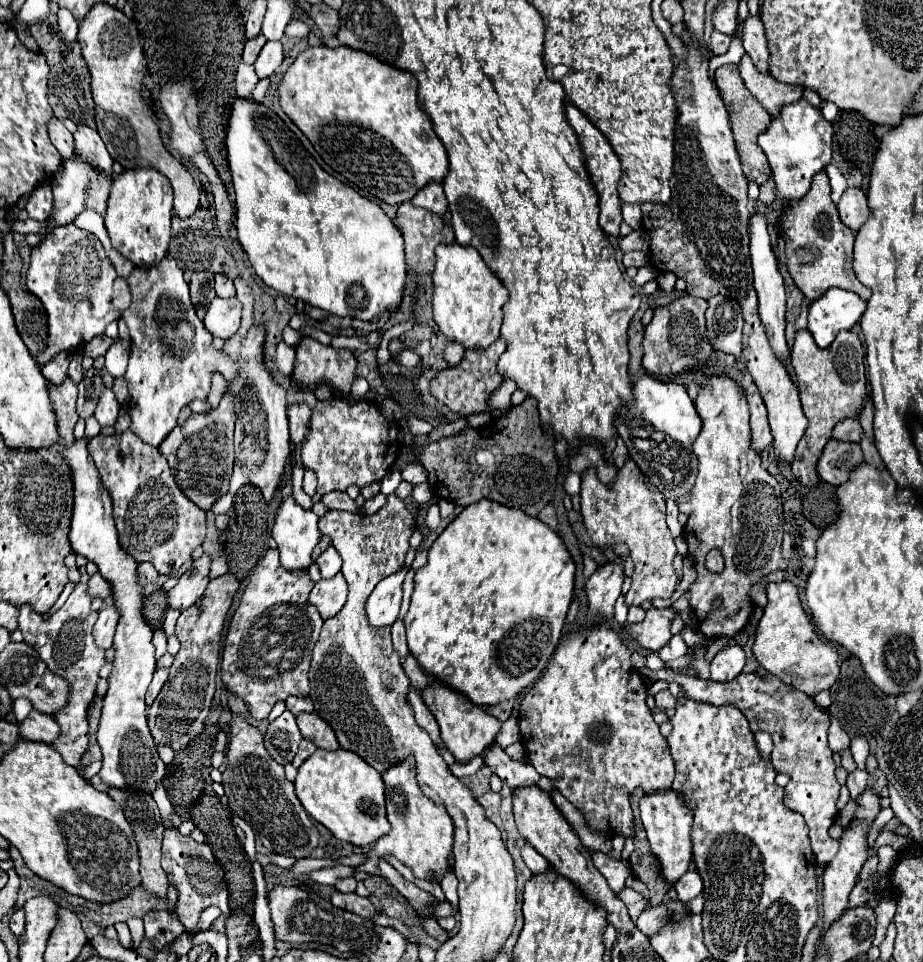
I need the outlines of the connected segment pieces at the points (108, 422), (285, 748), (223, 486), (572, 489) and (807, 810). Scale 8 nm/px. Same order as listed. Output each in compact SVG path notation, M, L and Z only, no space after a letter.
M104 388L104 392L100 394L100 400L98 400L98 406L96 406L96 412L94 412L94 418L102 424L102 426L112 426L118 418L118 400L114 396L114 392L110 388Z
M284 712L280 718L276 718L270 726L268 732L264 736L264 746L268 750L268 754L282 766L286 766L288 762L292 762L294 754L298 752L298 744L300 744L302 736L300 730L296 726L296 718L292 712Z
M222 396L220 406L212 410L210 414L194 414L184 426L176 426L164 442L158 446L158 450L168 458L172 476L182 490L184 496L188 496L198 508L210 510L212 504L224 496L230 488L232 478L232 464L234 464L234 420L236 410L230 396Z
M566 472L564 474L564 490L566 494L578 494L580 492L580 474L576 472Z
M640 670L642 678L646 682L666 680L666 682L678 682L684 690L686 698L708 702L708 704L734 704L740 708L750 722L752 732L768 732L772 736L774 748L772 748L772 764L778 772L784 772L790 776L790 782L786 784L784 804L800 812L810 828L810 846L816 856L818 864L828 864L836 852L838 852L838 840L832 840L828 836L828 828L834 824L836 816L836 800L840 792L840 784L836 782L834 770L836 764L832 760L832 750L828 746L828 712L818 708L814 700L802 692L796 692L794 688L782 684L776 676L768 674L768 678L760 678L758 674L740 674L732 682L726 684L714 684L712 680L698 680L690 678L672 670Z

